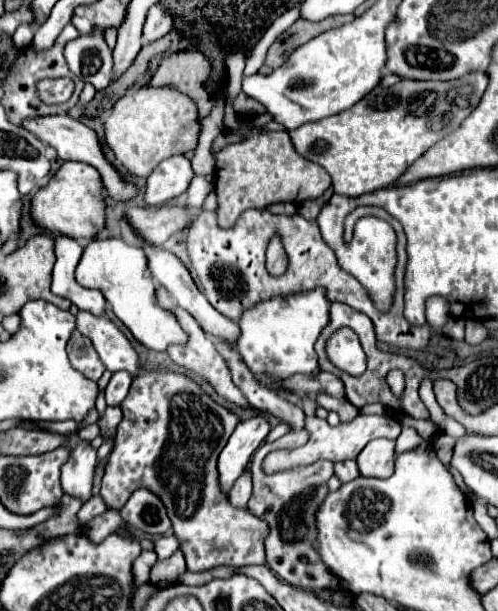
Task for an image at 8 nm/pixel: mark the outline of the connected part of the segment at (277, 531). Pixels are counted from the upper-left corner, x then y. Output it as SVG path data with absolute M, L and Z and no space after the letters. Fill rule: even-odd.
M289 431L281 439L273 443L265 443L257 449L251 461L251 477L253 477L253 495L249 499L249 511L253 511L259 519L267 521L269 533L265 539L265 551L267 551L267 565L269 569L281 577L283 581L289 581L289 585L307 589L307 591L319 591L319 589L331 589L331 591L347 591L345 581L337 577L321 557L317 557L317 551L313 549L313 543L317 541L317 519L315 513L327 497L327 481L333 475L333 463L331 461L317 461L307 467L289 469L283 473L267 475L261 471L261 461L265 455L273 449L281 447L295 447L303 445L303 433L301 431Z

